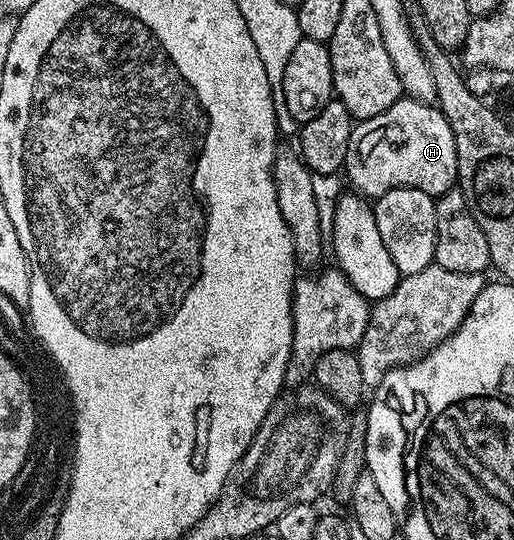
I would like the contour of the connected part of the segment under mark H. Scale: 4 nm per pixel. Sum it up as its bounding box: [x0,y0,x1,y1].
[344,97,457,200]

